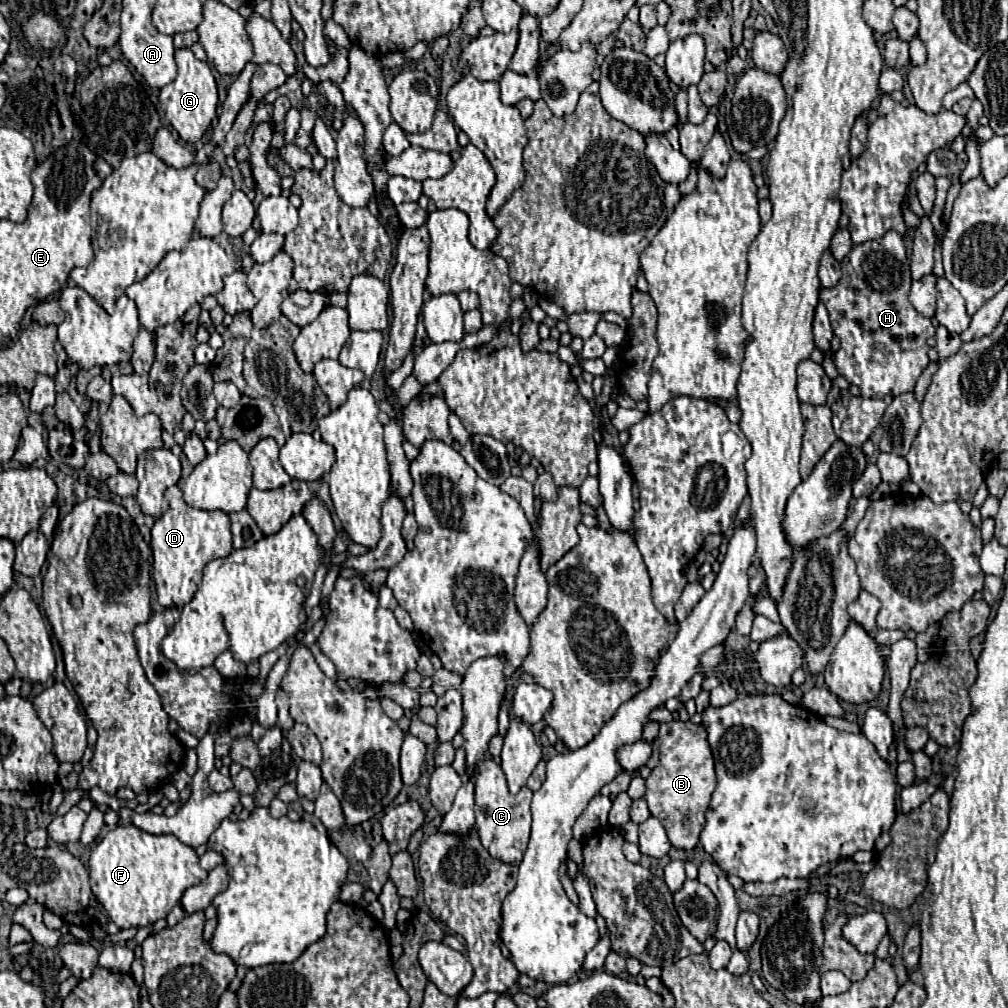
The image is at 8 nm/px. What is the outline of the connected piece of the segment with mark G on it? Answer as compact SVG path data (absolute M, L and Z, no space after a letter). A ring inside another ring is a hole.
M177 49L175 51L175 61L177 61L177 77L169 85L165 85L159 91L159 103L161 109L165 111L165 117L173 125L173 129L179 133L179 137L185 143L195 143L199 141L205 131L211 127L211 121L215 119L217 113L217 85L215 77L205 61L199 61L191 49Z

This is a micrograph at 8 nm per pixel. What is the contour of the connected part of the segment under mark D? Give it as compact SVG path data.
M169 487L165 491L165 499L169 501L169 509L155 521L153 525L153 581L157 587L157 601L161 607L183 607L187 605L197 585L201 583L203 567L213 561L227 557L233 551L231 545L231 529L229 529L229 515L225 511L203 511L193 509L183 501L181 489Z

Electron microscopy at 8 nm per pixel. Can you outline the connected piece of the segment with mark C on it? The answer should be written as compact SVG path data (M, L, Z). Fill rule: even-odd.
M487 753L479 765L479 773L475 777L475 827L483 847L489 851L493 859L499 859L507 865L519 865L529 841L531 829L531 791L523 787L517 795L511 795L507 789L503 769L493 763Z

